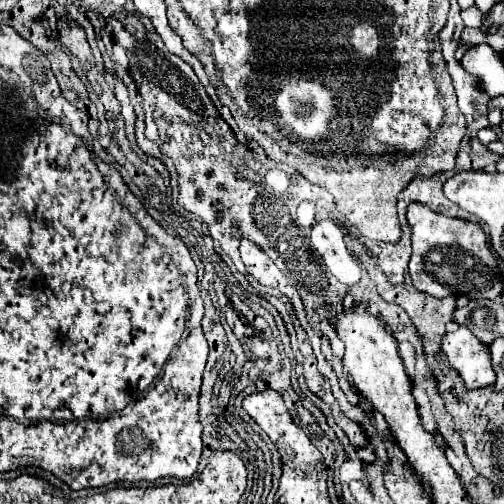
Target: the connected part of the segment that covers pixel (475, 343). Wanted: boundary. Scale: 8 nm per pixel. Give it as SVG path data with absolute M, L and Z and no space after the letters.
M458 327L442 337L442 353L468 389L488 387L496 379L488 357L488 345L480 343L470 329Z

